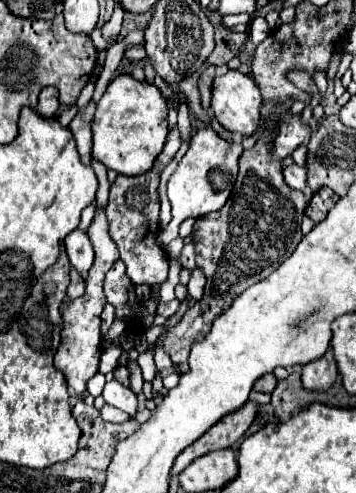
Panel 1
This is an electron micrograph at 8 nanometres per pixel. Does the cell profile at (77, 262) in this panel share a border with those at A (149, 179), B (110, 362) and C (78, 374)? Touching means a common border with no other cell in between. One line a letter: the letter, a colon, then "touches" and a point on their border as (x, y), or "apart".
A: apart
B: apart
C: touches (93, 253)

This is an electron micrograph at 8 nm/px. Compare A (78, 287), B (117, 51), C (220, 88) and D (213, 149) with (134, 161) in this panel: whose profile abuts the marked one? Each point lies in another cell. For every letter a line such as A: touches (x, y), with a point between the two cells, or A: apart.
A: apart
B: touches (105, 89)
C: apart
D: apart

